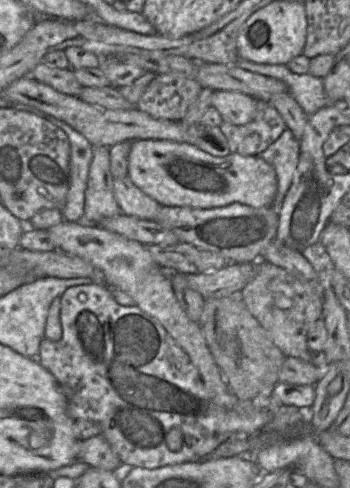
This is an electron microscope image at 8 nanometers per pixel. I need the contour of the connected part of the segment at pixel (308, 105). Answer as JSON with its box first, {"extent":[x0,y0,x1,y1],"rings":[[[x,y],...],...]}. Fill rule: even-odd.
{"extent":[237,58,330,117],"rings":[[[238,58],[237,66],[243,70],[284,82],[288,93],[309,117],[330,104],[324,90],[322,78],[310,74],[295,74],[286,65],[260,64],[242,58]]]}

